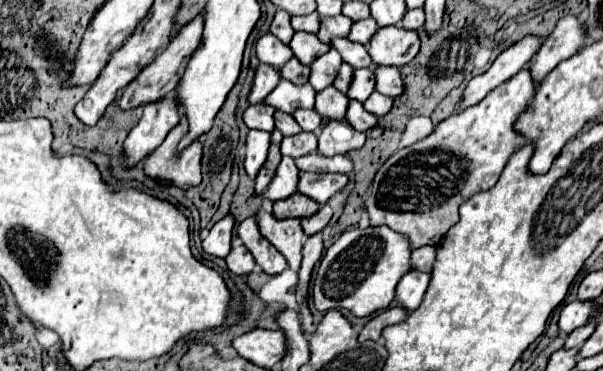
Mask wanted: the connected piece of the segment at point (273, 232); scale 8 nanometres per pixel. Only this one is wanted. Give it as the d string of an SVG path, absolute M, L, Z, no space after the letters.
M257 213L257 223L259 223L259 231L261 235L271 241L271 245L275 245L283 257L287 259L289 267L293 271L297 271L301 267L301 251L303 251L303 241L305 241L305 233L301 227L299 219L275 219L271 213Z

